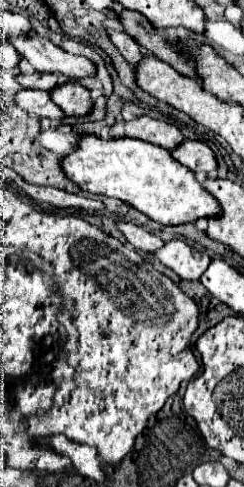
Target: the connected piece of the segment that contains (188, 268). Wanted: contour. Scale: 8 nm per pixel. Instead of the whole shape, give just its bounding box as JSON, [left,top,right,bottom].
[154,239,212,281]

